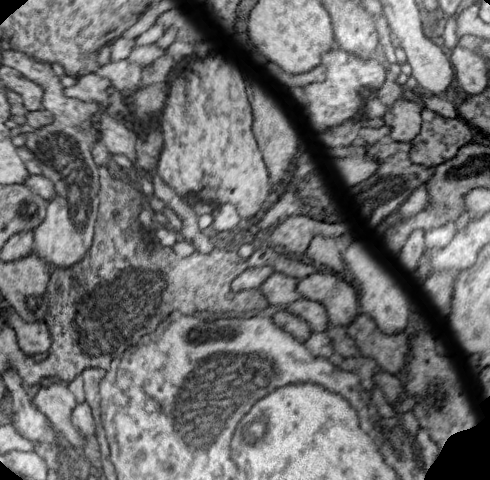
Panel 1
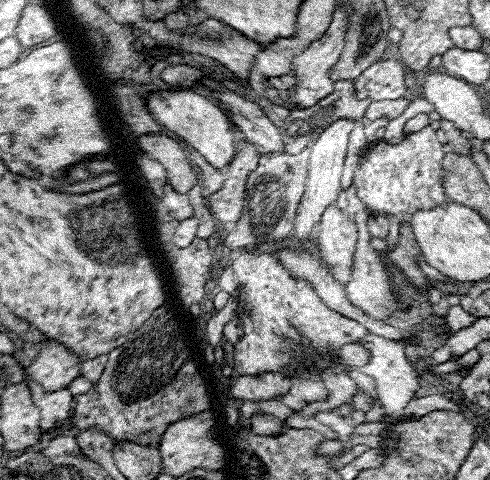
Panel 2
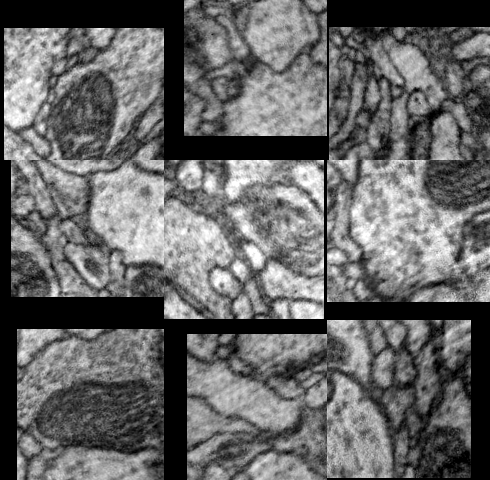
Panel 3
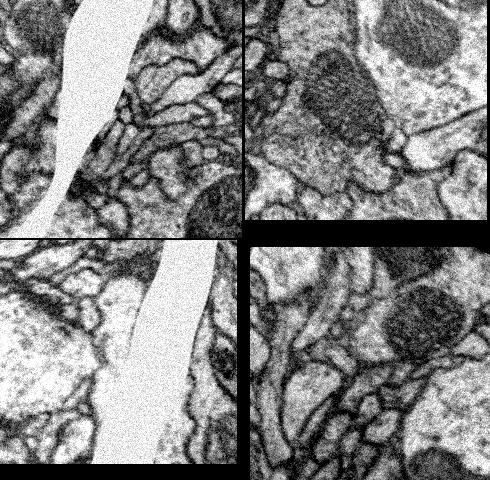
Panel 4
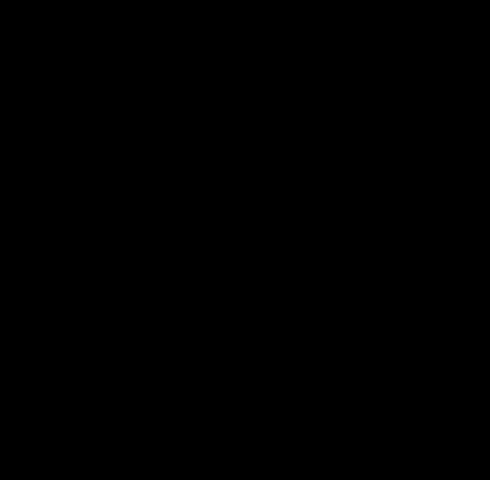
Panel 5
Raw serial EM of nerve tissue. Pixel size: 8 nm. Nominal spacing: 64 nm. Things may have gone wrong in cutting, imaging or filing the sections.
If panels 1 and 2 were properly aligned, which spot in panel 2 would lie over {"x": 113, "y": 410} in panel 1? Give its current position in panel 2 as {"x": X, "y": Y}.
{"x": 83, "y": 337}

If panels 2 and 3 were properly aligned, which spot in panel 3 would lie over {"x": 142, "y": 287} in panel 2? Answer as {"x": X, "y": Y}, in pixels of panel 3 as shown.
{"x": 103, "y": 475}

